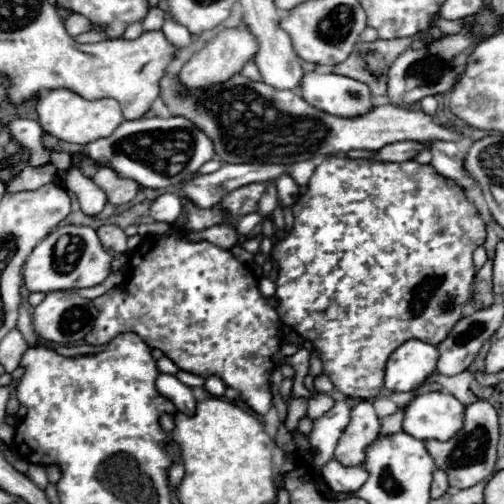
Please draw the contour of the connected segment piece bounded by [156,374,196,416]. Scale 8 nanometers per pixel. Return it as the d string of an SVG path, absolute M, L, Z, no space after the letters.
M160 374L156 378L156 390L158 390L160 396L168 398L176 406L178 412L184 412L188 416L194 414L194 410L196 410L194 394L176 376L172 376L172 374Z

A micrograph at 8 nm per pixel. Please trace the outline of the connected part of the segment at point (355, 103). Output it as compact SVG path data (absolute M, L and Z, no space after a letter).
M306 72L300 80L300 96L318 110L352 118L372 110L372 96L366 84L338 74Z

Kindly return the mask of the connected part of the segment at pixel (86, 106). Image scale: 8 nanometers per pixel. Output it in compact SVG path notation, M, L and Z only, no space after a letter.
M66 88L50 90L42 96L38 96L36 110L38 110L38 122L48 134L56 136L58 140L74 142L74 144L88 144L92 140L110 136L120 126L120 122L124 122L120 104L114 98L86 100L86 98L82 98L76 92L66 90Z

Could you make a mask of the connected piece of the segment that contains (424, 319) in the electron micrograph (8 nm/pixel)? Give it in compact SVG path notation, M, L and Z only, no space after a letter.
M342 154L324 158L310 178L308 192L292 206L292 214L292 232L272 250L278 262L276 312L286 326L314 344L338 392L374 398L384 386L388 354L400 342L418 338L436 346L462 318L462 304L472 298L472 252L482 246L486 226L464 190L436 174L430 164L370 162Z

